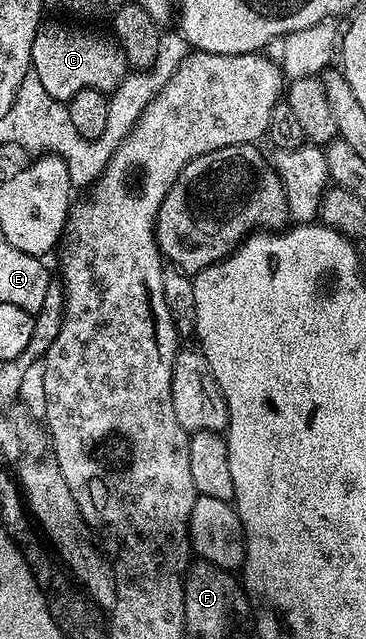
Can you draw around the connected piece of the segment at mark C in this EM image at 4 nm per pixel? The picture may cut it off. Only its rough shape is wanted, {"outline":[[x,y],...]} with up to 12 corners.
{"outline":[[44,20],[31,68],[53,99],[110,94],[129,66],[110,36]]}

